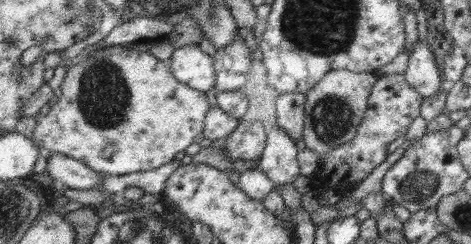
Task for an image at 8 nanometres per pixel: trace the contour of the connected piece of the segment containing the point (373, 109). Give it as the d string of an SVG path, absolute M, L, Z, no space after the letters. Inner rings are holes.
M403 73L383 75L378 78L368 99L366 114L361 120L355 137L349 142L334 148L328 154L319 157L319 169L313 177L311 185L316 196L325 194L327 190L335 192L340 199L347 197L355 187L349 187L361 182L377 168L387 156L387 146L403 134L407 134L411 123L420 116L421 104L425 97L417 93L407 81Z

